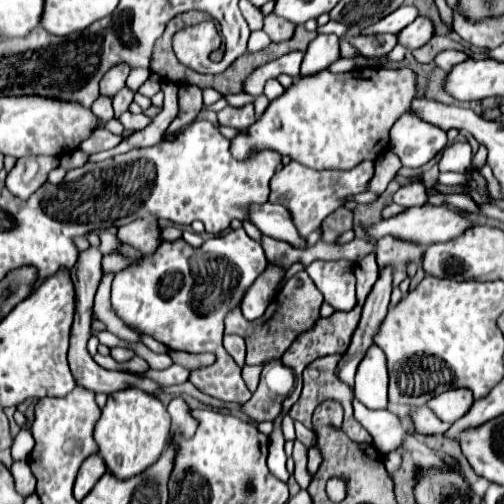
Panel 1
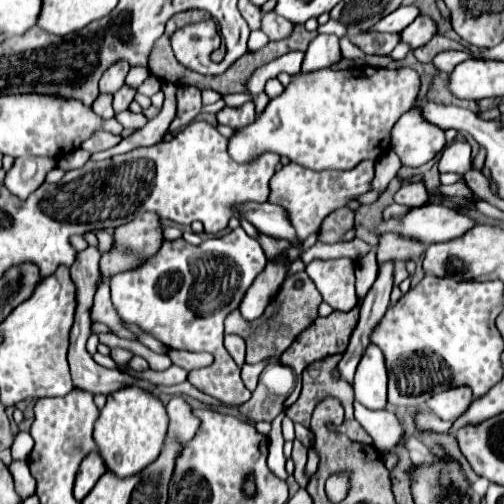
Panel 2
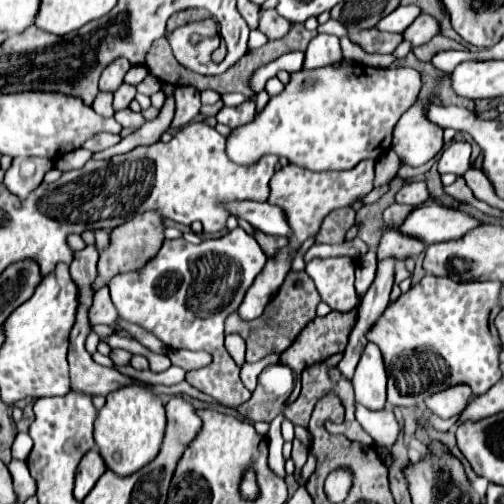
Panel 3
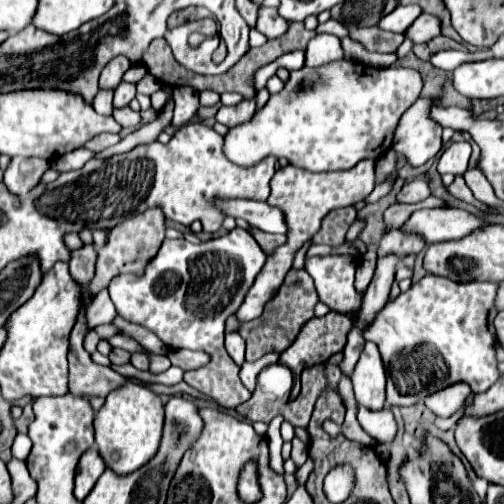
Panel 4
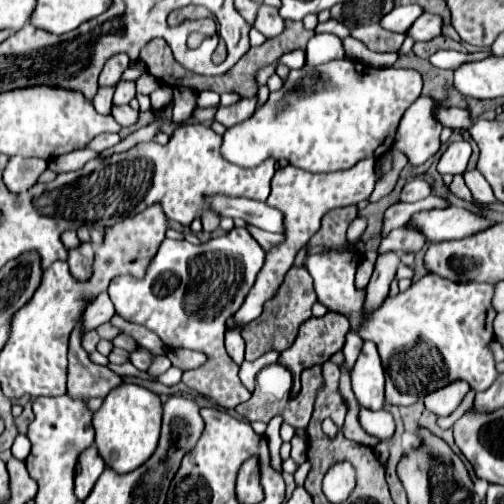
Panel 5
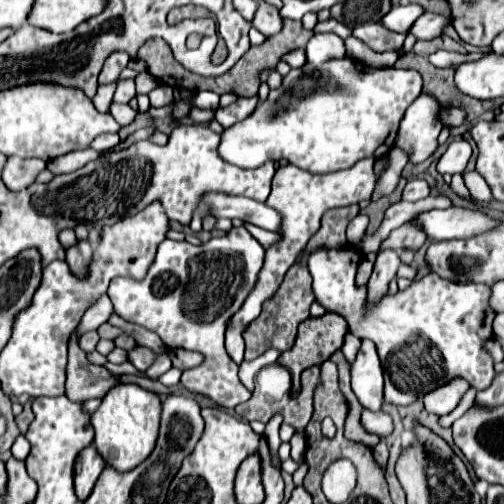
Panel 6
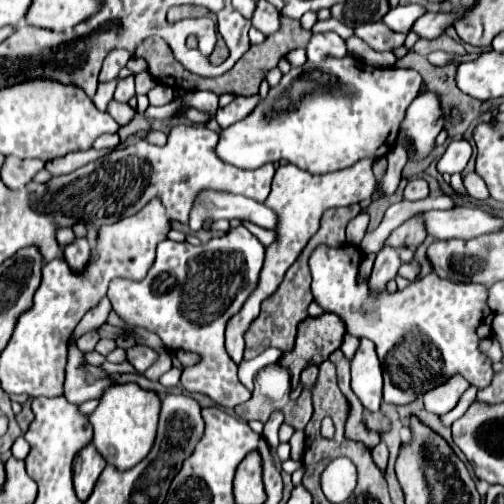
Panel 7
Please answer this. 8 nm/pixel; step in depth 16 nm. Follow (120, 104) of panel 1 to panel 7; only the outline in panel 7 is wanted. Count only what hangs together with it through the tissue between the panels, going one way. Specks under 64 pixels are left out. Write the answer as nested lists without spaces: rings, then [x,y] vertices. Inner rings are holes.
[[[120,78],[118,80],[118,88],[116,88],[116,92],[114,92],[114,100],[116,102],[128,102],[132,96],[134,96],[136,92],[134,92],[134,80],[132,78]]]

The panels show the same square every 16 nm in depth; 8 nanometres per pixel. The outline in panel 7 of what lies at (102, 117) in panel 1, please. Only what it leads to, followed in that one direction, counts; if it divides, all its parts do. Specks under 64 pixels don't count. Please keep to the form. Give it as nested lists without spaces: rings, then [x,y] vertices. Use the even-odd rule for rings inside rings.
[[[112,80],[112,84],[98,84],[98,92],[96,92],[96,96],[92,98],[92,102],[94,102],[94,106],[96,106],[100,112],[106,112],[106,110],[108,110],[108,104],[112,102],[114,88],[116,88],[116,82],[114,82],[114,80]]]

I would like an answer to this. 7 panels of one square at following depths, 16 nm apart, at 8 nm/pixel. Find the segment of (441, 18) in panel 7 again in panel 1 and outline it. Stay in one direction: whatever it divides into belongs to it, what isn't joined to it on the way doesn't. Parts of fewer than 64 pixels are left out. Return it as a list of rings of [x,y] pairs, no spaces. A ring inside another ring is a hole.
[[[418,16],[412,24],[408,24],[404,32],[398,32],[398,44],[406,46],[408,52],[422,48],[430,38],[432,38],[432,22],[422,16]]]

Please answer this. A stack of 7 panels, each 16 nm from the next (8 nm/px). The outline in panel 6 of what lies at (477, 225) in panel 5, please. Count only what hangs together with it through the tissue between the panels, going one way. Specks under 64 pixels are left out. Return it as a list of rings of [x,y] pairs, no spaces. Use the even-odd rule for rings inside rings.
[[[448,208],[448,210],[428,210],[414,216],[414,222],[426,232],[426,236],[434,242],[438,240],[456,240],[470,238],[492,230],[500,222],[488,218],[480,210],[468,208]]]

